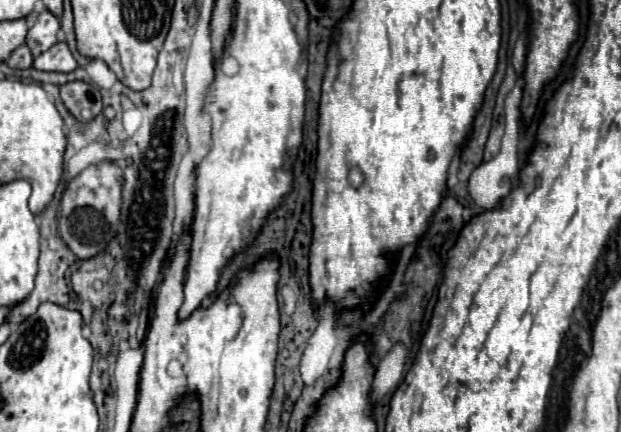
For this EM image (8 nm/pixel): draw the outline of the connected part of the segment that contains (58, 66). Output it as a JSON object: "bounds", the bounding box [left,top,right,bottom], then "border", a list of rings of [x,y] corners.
{"bounds":[34,42,78,72],"border":[[[58,42],[52,46],[48,52],[40,54],[34,60],[36,70],[46,70],[46,72],[72,72],[78,68],[78,62],[74,60],[70,48],[66,42]]]}

